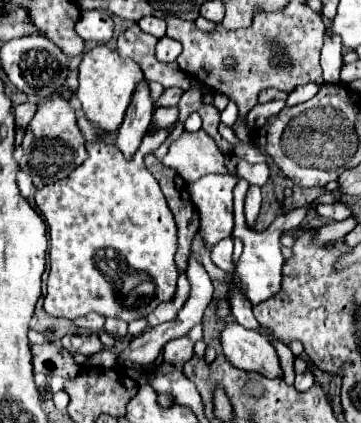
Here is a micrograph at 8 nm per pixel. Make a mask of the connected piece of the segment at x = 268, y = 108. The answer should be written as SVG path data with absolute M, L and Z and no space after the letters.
M270 101L264 105L256 105L250 113L248 113L248 127L262 127L264 121L276 113L280 113L286 107L286 101Z

